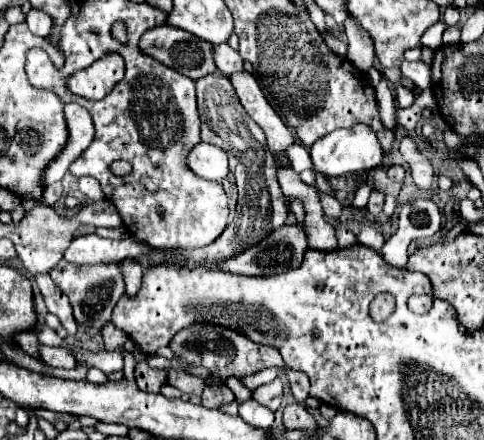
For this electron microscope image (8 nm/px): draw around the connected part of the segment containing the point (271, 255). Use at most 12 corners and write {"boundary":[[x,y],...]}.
{"boundary":[[304,221],[274,229],[218,269],[276,275],[298,269]]}

